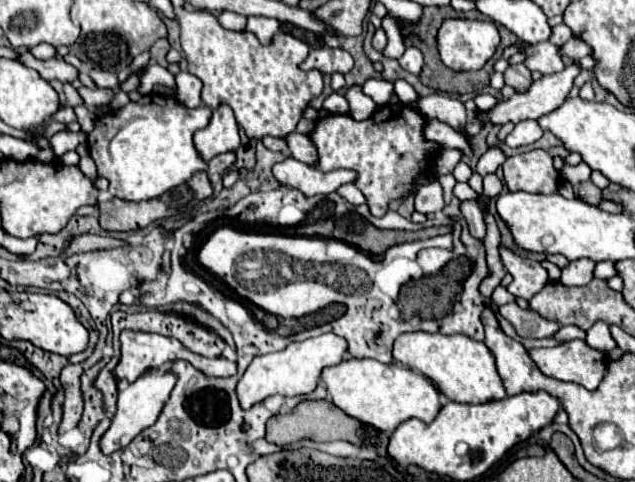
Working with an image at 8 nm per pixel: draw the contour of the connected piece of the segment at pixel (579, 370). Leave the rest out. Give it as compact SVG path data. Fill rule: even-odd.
M584 339L568 341L548 349L548 355L560 355L562 381L574 381L586 389L598 389L606 373L606 353L592 349Z

